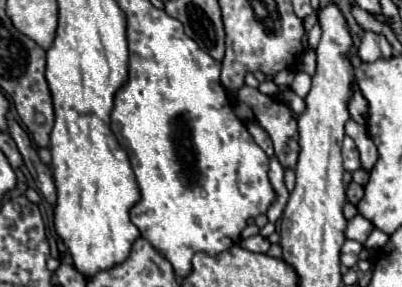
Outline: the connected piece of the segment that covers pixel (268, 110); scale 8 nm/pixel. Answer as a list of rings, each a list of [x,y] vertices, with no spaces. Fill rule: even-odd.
[[[243,87],[239,91],[239,99],[249,103],[259,125],[271,135],[275,145],[275,155],[279,157],[283,167],[295,167],[297,163],[297,115],[285,107],[277,97],[267,97],[259,93],[259,89]]]

